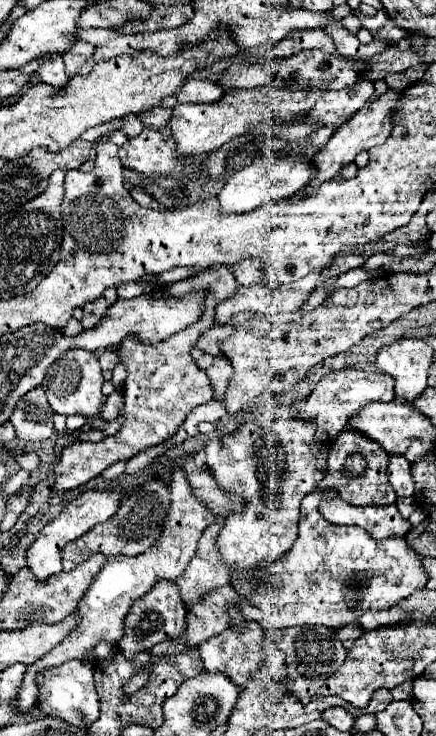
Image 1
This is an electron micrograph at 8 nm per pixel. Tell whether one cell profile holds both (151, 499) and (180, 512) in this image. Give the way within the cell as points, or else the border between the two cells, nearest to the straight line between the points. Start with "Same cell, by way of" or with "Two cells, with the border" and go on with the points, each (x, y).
Two cells, with the border (141, 555), (141, 553), (148, 551), (152, 544), (157, 542), (157, 539), (159, 539), (163, 532), (165, 519), (170, 516), (170, 488)

